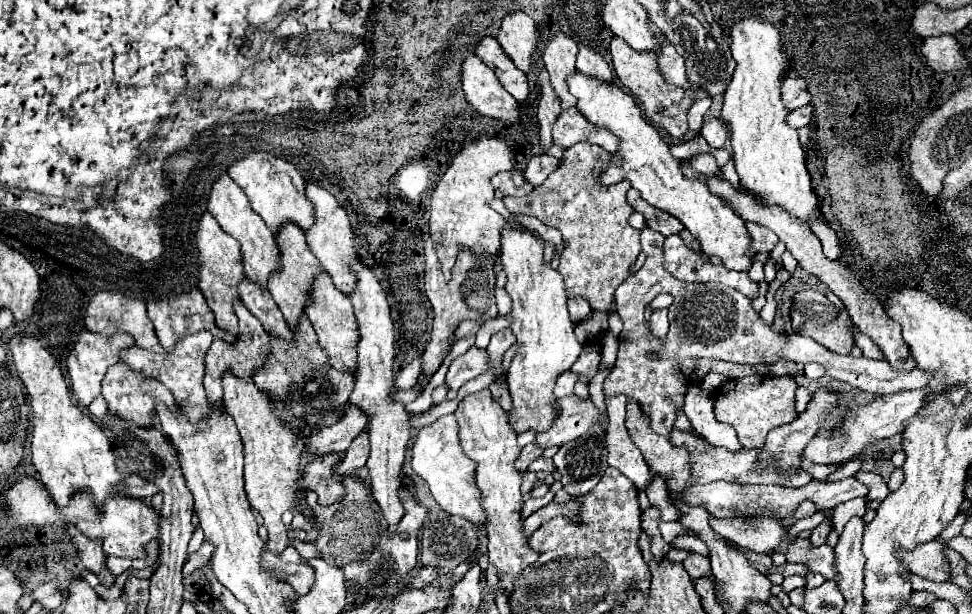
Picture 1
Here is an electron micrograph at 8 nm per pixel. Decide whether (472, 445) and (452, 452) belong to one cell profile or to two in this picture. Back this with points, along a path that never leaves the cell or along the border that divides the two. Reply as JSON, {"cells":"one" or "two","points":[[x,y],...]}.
{"cells":"two","points":[[454,414],[458,422],[459,444],[463,448],[463,452],[471,460],[474,460],[476,464],[474,479],[481,493],[480,501]]}

